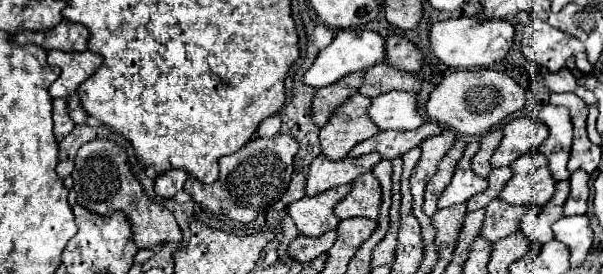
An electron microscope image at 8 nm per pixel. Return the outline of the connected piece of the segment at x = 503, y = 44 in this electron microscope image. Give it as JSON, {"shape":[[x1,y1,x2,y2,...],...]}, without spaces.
{"shape":[[458,17,434,23,428,39,434,57,444,65,460,69,482,69,504,59,514,41,514,27,508,21,480,21,476,17]]}

